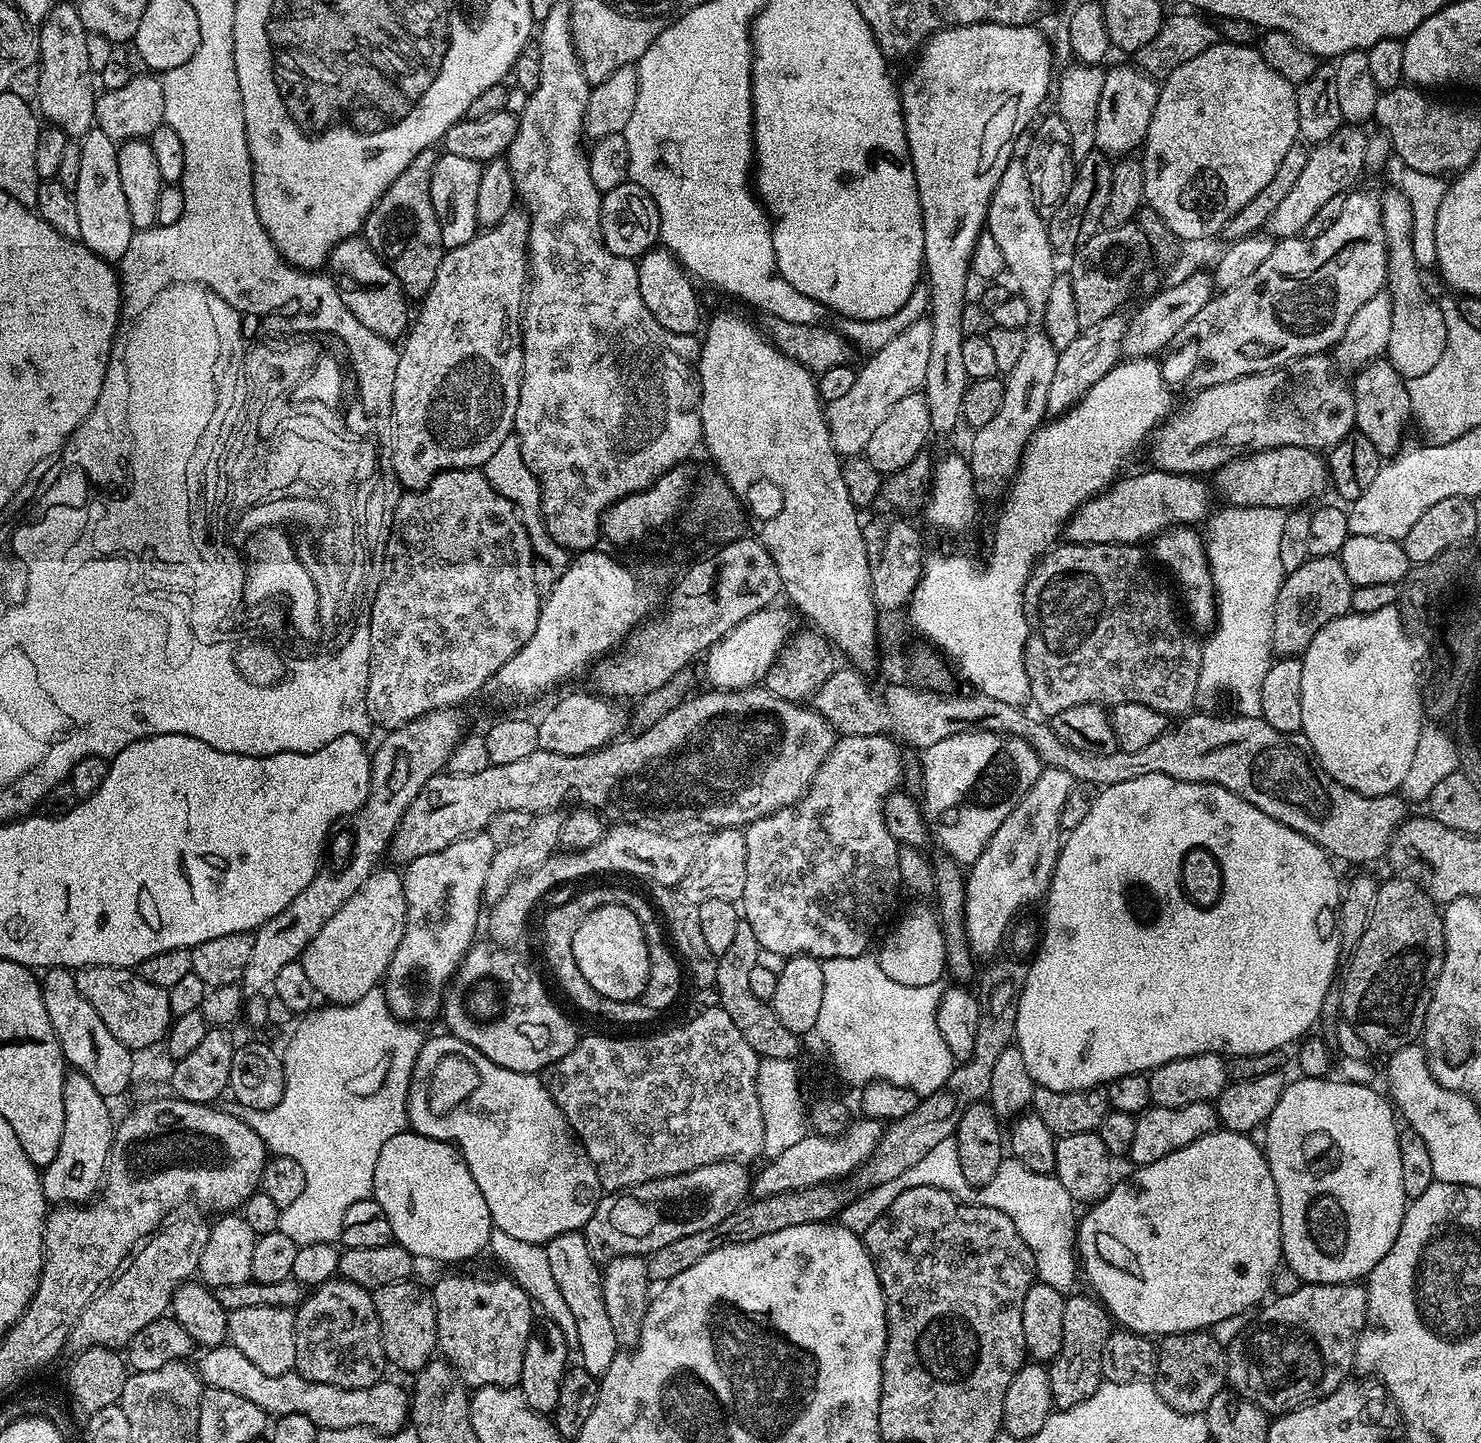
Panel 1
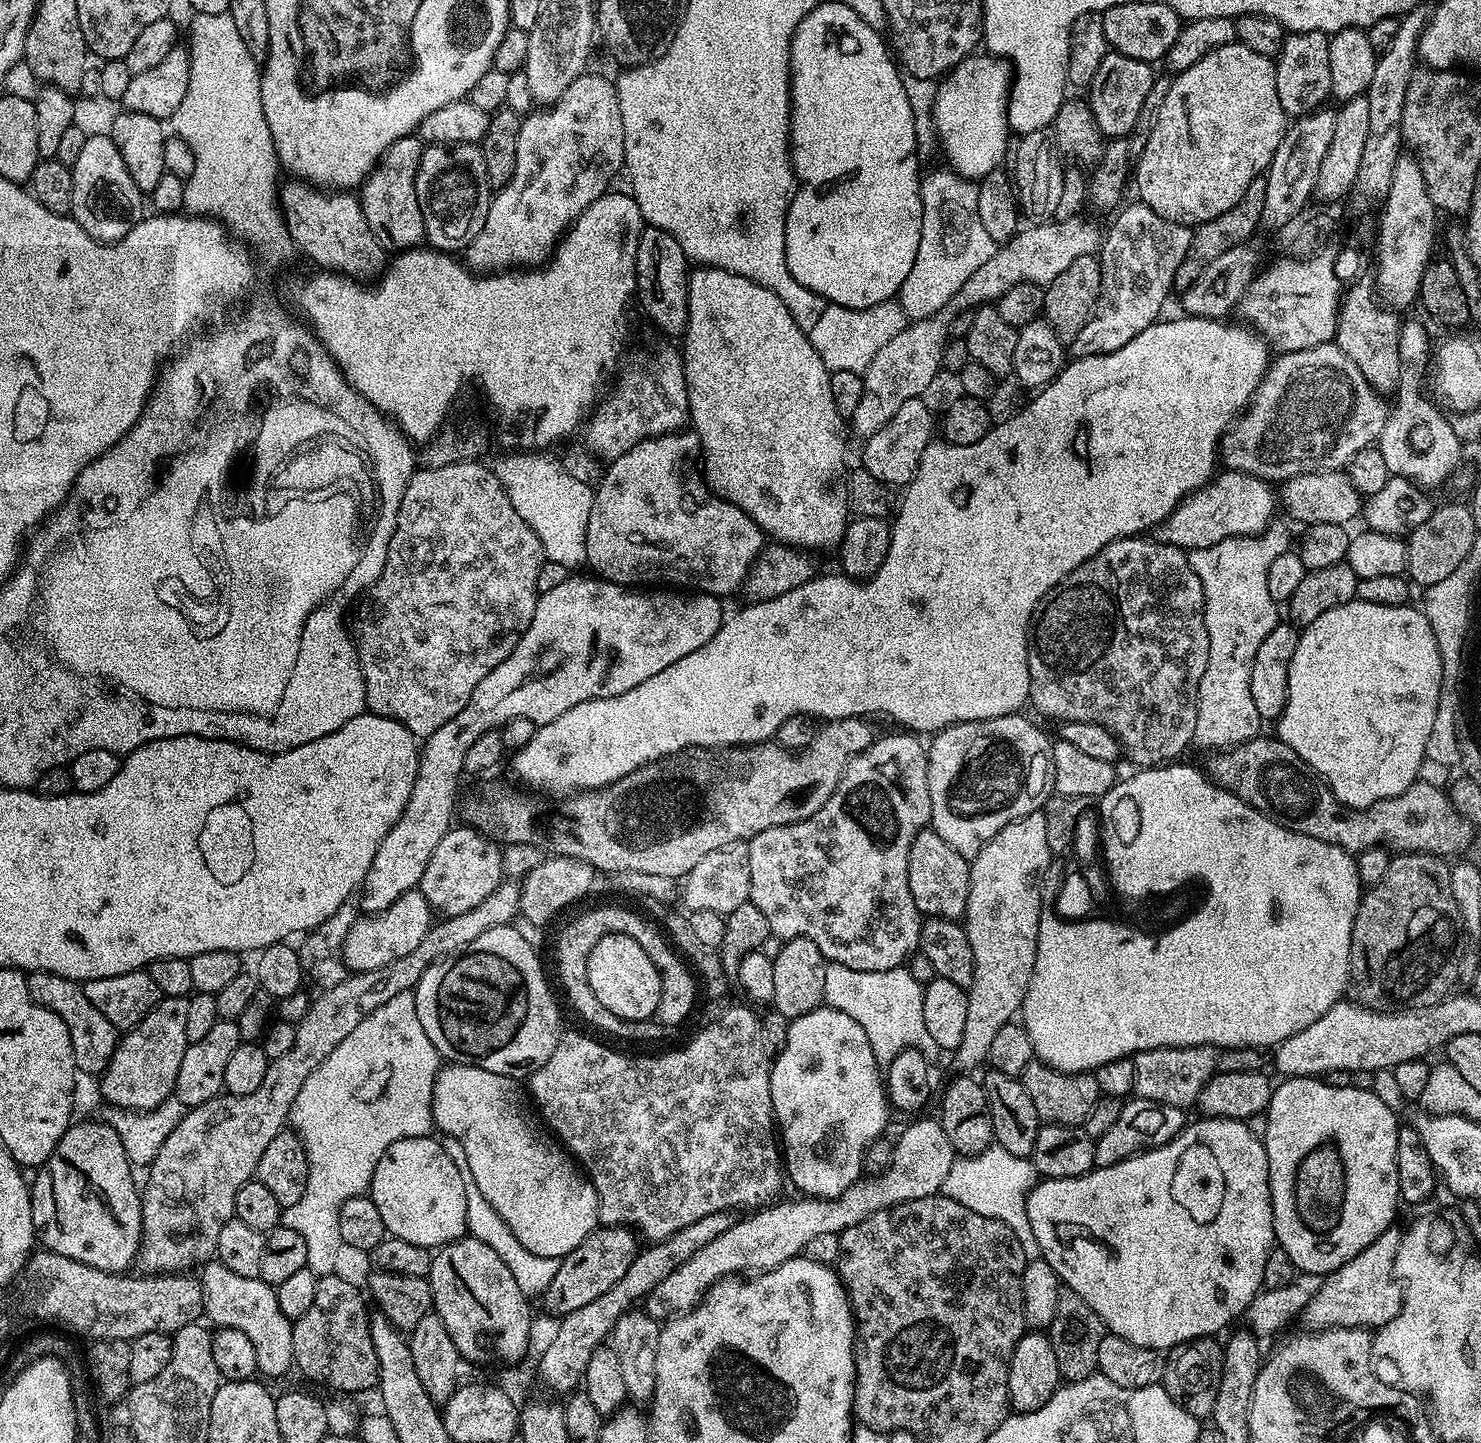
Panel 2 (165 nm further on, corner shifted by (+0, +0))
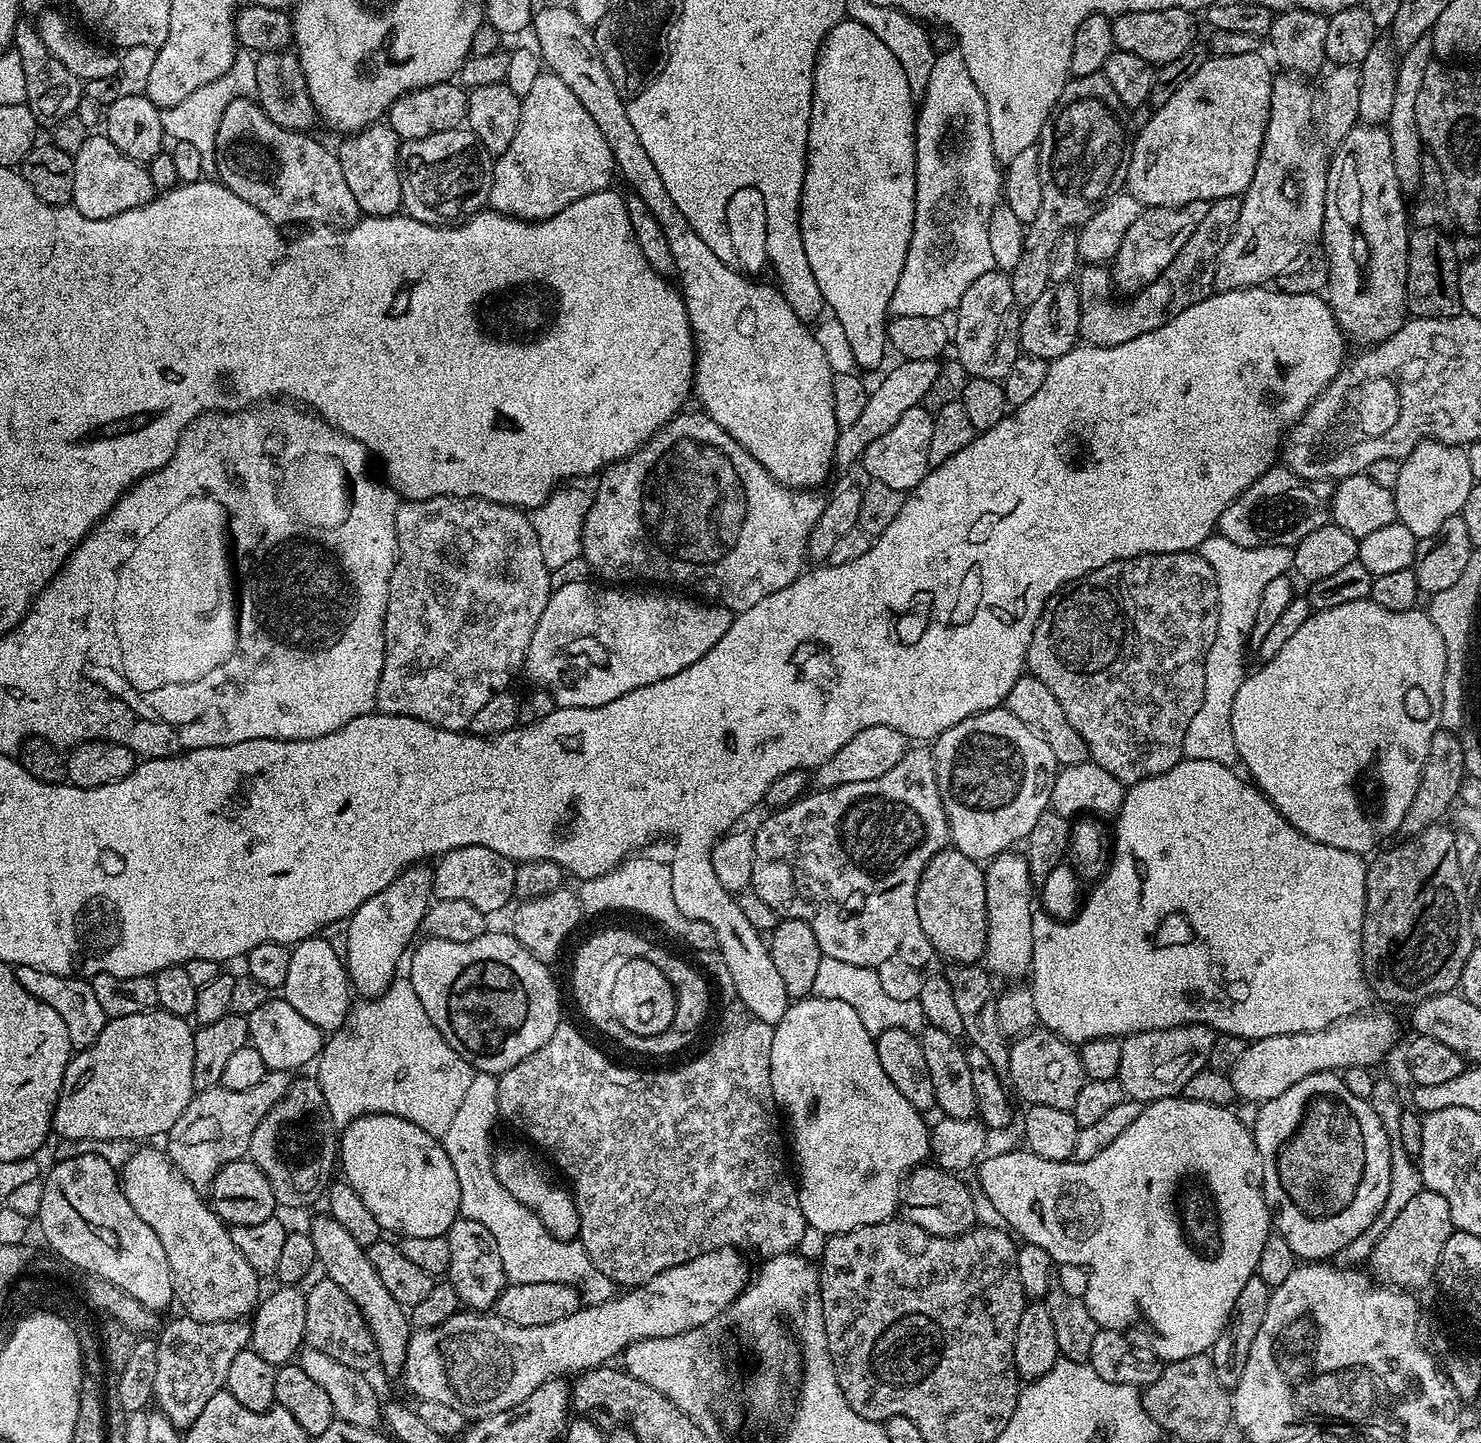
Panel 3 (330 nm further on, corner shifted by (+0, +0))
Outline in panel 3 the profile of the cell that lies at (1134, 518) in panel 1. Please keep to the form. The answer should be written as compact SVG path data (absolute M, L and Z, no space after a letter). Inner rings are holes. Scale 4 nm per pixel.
M1274 466L1262 478L1258 478L1245 492L1226 510L1222 510L1222 518L1218 525L1219 535L1225 536L1230 542L1238 546L1250 546L1251 548L1261 548L1262 546L1286 546L1292 548L1310 530L1318 530L1318 526L1329 523L1330 501L1334 488L1331 483L1324 482L1317 486L1315 483L1303 480L1300 476L1295 476L1290 469L1283 466Z

